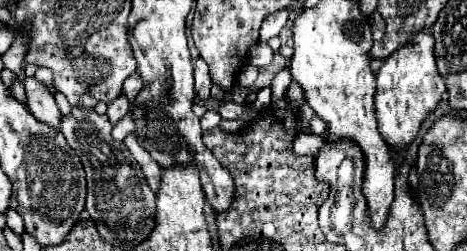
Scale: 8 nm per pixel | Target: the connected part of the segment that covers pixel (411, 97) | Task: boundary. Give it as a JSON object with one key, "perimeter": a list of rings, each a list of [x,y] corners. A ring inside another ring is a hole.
{"perimeter":[[[420,29],[414,37],[384,59],[376,73],[376,117],[378,129],[384,141],[396,149],[406,147],[418,133],[424,117],[436,107],[446,91],[446,83],[436,67],[434,57],[434,37],[430,29]]]}

